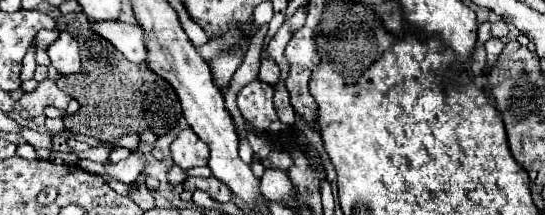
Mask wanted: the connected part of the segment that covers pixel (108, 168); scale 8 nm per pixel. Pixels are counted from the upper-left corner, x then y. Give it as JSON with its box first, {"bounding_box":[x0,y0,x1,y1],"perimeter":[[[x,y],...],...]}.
{"bounding_box":[77,150,145,184],"perimeter":[[[133,150],[127,160],[117,162],[117,164],[101,164],[101,162],[91,162],[91,160],[79,160],[77,166],[81,170],[93,172],[93,174],[109,174],[125,184],[131,184],[143,170],[145,170],[145,154],[141,150]]]}

